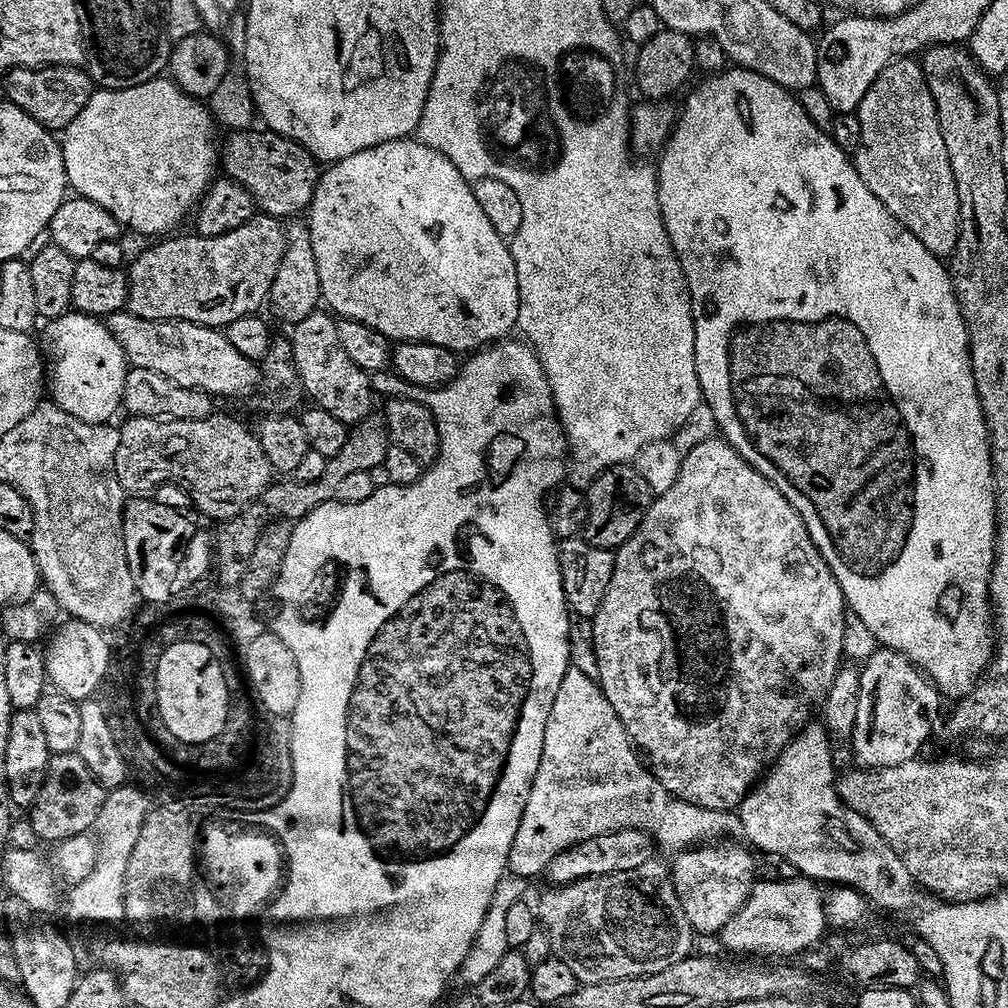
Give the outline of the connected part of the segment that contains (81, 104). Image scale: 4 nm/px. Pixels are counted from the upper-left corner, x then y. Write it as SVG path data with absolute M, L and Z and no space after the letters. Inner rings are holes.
M72 68L12 69L7 73L7 99L23 108L48 131L65 131L89 104L94 81L89 74Z

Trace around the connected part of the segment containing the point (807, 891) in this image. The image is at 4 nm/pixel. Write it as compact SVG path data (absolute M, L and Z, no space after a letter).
M796 876L794 877L794 880L770 880L768 882L762 882L762 880L757 881L753 888L752 892L747 900L747 902L744 904L743 908L738 911L726 924L722 932L719 934L718 938L719 941L722 940L723 946L736 953L736 954L756 954L758 958L764 958L760 956L794 956L796 954L801 955L804 953L807 953L810 949L813 949L816 945L819 945L821 942L819 942L824 934L827 933L828 927L827 927L827 920L823 916L823 901L824 901L824 894L823 891L820 892L818 890L819 885L815 881L811 881L808 879L808 877L801 877Z

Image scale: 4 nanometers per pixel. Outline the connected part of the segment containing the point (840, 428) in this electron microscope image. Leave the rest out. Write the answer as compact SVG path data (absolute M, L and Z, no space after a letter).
M736 66L736 67L733 67L733 68L732 68L732 69L731 69L731 70L725 70L725 71L723 71L723 72L721 72L721 73L720 73L720 74L719 74L719 75L709 75L709 76L708 76L708 77L707 77L707 79L705 79L705 80L704 80L704 81L706 81L706 82L705 82L705 84L700 84L700 85L698 85L698 86L697 86L697 88L696 88L696 89L694 89L694 90L693 90L693 92L692 92L692 97L690 97L690 98L689 98L689 100L688 100L688 101L686 101L686 102L685 102L685 104L684 104L684 113L682 113L682 112L680 112L680 113L679 113L679 116L678 116L678 119L677 119L677 120L676 120L676 121L675 121L675 128L674 128L674 129L673 129L673 131L672 131L672 135L671 135L671 139L670 139L670 140L669 140L669 141L668 141L668 143L667 143L667 144L666 144L666 145L665 145L665 147L664 147L664 149L663 149L663 151L662 151L662 155L661 155L661 156L660 156L660 157L659 157L659 160L658 160L658 161L660 161L660 164L659 164L659 163L658 163L658 179L659 179L659 181L660 181L660 209L661 209L661 210L662 210L662 218L663 218L663 219L664 219L664 225L665 225L665 226L666 226L666 230L667 230L667 231L668 231L668 237L669 237L669 238L670 238L670 242L671 242L671 243L672 243L672 245L673 245L673 246L674 246L674 250L675 250L675 251L676 251L676 255L677 255L677 256L679 256L679 258L680 258L680 265L681 265L681 266L682 266L682 270L683 270L683 271L684 271L684 276L685 276L685 277L686 277L686 279L687 279L687 280L688 280L688 293L690 293L690 295L691 295L691 296L692 296L692 313L693 313L693 314L694 314L694 318L695 318L695 319L696 319L696 369L697 369L697 370L698 370L698 378L699 378L699 379L700 379L700 390L701 390L701 393L702 393L702 396L703 396L703 399L704 399L704 400L705 400L705 401L706 401L706 404L707 404L707 407L708 407L708 404L709 404L709 406L710 406L710 407L712 407L712 412L713 412L713 414L714 414L714 415L716 415L716 420L717 420L717 422L718 422L718 423L720 423L720 428L721 428L721 430L722 430L722 431L724 431L724 432L721 432L721 433L722 433L722 436L723 436L723 439L725 439L725 440L727 440L727 441L728 441L728 443L729 443L729 444L731 444L731 445L732 445L732 447L733 447L733 448L735 448L735 449L736 449L736 451L737 451L737 452L739 452L739 453L740 453L740 455L741 455L741 456L743 456L743 457L744 457L744 459L745 459L745 460L747 460L747 461L748 461L748 463L749 463L749 464L751 464L751 465L752 465L752 467L753 467L753 468L756 468L756 469L757 469L757 470L758 470L758 471L760 471L760 472L761 472L761 474L762 474L762 475L764 475L764 476L765 476L765 477L766 477L766 478L767 478L767 480L768 480L768 481L769 481L769 482L770 482L770 483L771 483L771 484L773 484L773 485L774 485L774 487L775 487L775 488L777 488L777 490L779 490L779 492L782 492L782 493L783 493L783 494L784 494L784 496L785 496L785 497L786 497L786 499L788 499L788 501L790 501L790 503L792 503L792 504L794 504L794 505L797 505L797 506L803 506L803 504L813 504L813 506L814 506L814 507L816 507L816 508L803 508L803 507L801 507L801 508L800 508L800 509L799 509L799 513L800 513L800 516L801 516L801 517L802 517L802 519L804 519L804 525L805 525L805 526L806 526L806 527L808 527L808 532L809 532L809 534L810 534L810 535L812 535L812 540L813 540L813 542L815 542L815 543L816 543L816 548L817 548L817 549L818 549L818 550L819 550L819 551L820 551L820 552L821 552L821 553L822 553L822 555L824 555L824 560L825 560L825 562L826 562L826 563L828 563L828 565L829 565L829 566L830 566L830 570L831 570L831 571L832 571L832 573L833 573L833 574L835 574L835 575L836 575L836 580L837 580L837 582L839 582L839 583L840 583L840 585L841 585L841 586L842 586L842 594L843 594L843 595L844 595L844 602L845 602L845 605L847 605L847 607L848 607L848 608L849 608L849 609L850 609L850 612L851 612L851 615L852 615L852 612L853 612L853 614L854 614L854 615L856 615L856 616L857 616L857 618L858 618L858 619L860 619L860 620L861 620L861 622L862 622L862 623L864 623L864 628L865 628L865 630L866 630L866 631L868 631L868 632L869 632L869 634L870 634L870 635L872 635L872 636L873 636L873 638L874 638L874 639L876 639L876 640L877 640L877 642L878 642L878 643L877 643L877 645L880 645L880 646L883 646L883 647L885 647L885 648L890 648L890 649L892 649L892 651L893 651L893 652L897 652L897 653L898 653L898 654L902 654L902 655L903 655L903 656L905 656L905 657L906 657L906 658L907 658L907 659L908 659L908 661L910 661L910 663L911 663L911 664L914 664L914 665L916 665L916 667L917 667L917 668L919 668L919 669L920 669L920 671L921 671L921 672L923 672L923 673L924 673L924 675L925 675L925 676L927 676L927 677L928 677L928 679L929 679L929 680L931 680L931 681L932 681L932 683L933 683L933 684L935 684L935 685L936 685L936 687L937 687L937 688L939 688L939 689L940 689L940 691L941 691L941 693L943 693L943 695L944 695L944 696L945 696L945 697L948 697L948 696L954 696L954 697L953 697L953 698L961 698L961 697L964 697L964 696L966 696L966 695L968 695L968 693L969 693L969 692L970 692L970 691L971 691L971 690L972 690L972 689L973 689L973 688L975 688L975 687L976 687L976 686L977 686L977 684L978 684L978 681L979 681L979 680L980 680L980 679L981 679L981 677L979 677L979 676L980 676L980 675L982 675L982 674L983 674L983 672L984 672L984 667L986 667L986 666L987 666L987 664L988 664L988 667L989 667L989 665L991 665L991 664L992 664L992 663L993 663L993 660L994 660L994 624L993 624L993 621L992 621L992 620L991 620L991 619L990 619L990 597L989 597L989 595L988 595L988 582L989 582L989 580L991 580L991 578L992 578L992 565L993 565L993 564L995 564L995 562L996 562L996 490L995 490L995 488L993 488L993 487L992 487L992 446L991 446L991 443L990 443L990 441L989 441L989 439L988 439L988 427L987 427L987 424L986 424L986 423L985 423L985 421L984 421L984 412L983 412L983 411L981 411L981 409L980 409L980 399L979 399L979 398L978 398L978 396L977 396L977 390L976 390L976 383L975 383L975 382L974 382L974 376L973 376L973 374L972 374L972 362L971 362L971 359L970 359L970 353L969 353L969 351L968 351L968 327L967 327L967 326L966 326L966 322L965 322L965 321L964 321L964 315L962 315L962 314L961 314L961 312L960 312L960 304L959 304L959 303L958 303L958 301L956 301L956 292L955 292L955 291L954 291L954 289L953 289L953 288L952 288L952 277L951 277L951 275L950 275L950 272L949 272L949 269L948 269L948 268L947 268L947 267L946 267L946 264L945 264L945 261L944 261L944 260L943 260L943 259L941 259L941 257L938 257L938 256L936 256L936 255L934 255L934 253L933 253L933 252L931 252L931 251L930 251L930 250L926 250L926 246L922 246L922 242L918 242L918 238L917 238L917 237L916 237L916 235L915 235L915 234L914 234L914 233L913 233L913 232L909 232L909 231L908 231L908 229L907 229L907 228L905 228L905 227L904 227L904 225L903 225L903 224L900 224L900 223L899 223L899 222L898 222L898 221L896 221L896 219L895 219L895 218L893 218L893 216L891 216L891 215L890 215L890 214L889 214L889 213L888 213L888 211L887 211L887 210L886 210L886 206L882 206L882 202L881 202L881 201L880 201L880 199L879 199L879 198L877 198L877 196L875 196L875 194L873 194L873 193L872 193L872 191L871 191L871 190L869 190L869 189L868 189L868 187L867 187L867 186L866 186L866 182L862 182L862 178L861 178L861 177L860 177L860 175L859 175L859 174L858 174L858 170L857 170L857 169L856 169L856 165L855 165L855 163L853 163L853 161L852 161L852 160L851 160L851 159L850 159L850 156L849 156L849 153L848 153L848 156L847 156L847 154L846 154L846 153L844 153L844 152L843 152L843 150L842 150L842 149L840 149L840 148L839 148L839 146L838 146L838 145L836 145L836 144L835 144L835 142L834 142L834 141L832 141L832 140L831 140L831 138L830 138L830 137L828 137L828 135L829 135L829 133L828 133L828 132L827 132L827 131L825 131L825 129L823 129L823 128L819 128L819 127L818 127L818 126L816 126L816 125L815 125L815 124L814 124L814 122L812 122L812 121L811 121L811 119L810 119L810 117L809 117L809 116L808 116L808 109L807 109L807 107L805 107L805 105L804 105L804 104L803 104L803 103L801 103L801 101L800 101L800 104L799 104L799 102L798 102L798 101L796 101L796 100L799 100L799 99L797 99L797 97L796 97L796 96L795 96L795 95L793 95L793 93L791 93L791 92L789 92L789 91L788 91L788 89L786 89L786 88L783 88L783 87L782 87L782 86L778 86L778 85L777 85L777 84L775 84L775 83L774 83L774 81L772 81L772 80L768 80L768 79L766 79L766 77L765 77L765 76L759 76L759 74L758 74L758 73L757 73L757 72L750 72L750 71L748 71L748 69L747 69L747 68L742 68L742 67L739 67L739 66Z

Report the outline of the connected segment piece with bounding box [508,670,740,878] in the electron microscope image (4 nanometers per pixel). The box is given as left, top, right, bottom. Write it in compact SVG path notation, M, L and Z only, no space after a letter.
M569 670L550 710L542 762L532 783L532 792L528 795L524 817L514 838L514 846L508 855L511 875L532 878L535 872L543 873L548 863L558 858L558 854L590 838L598 838L611 832L647 832L661 853L672 852L671 854L688 852L701 845L711 845L738 832L740 818L735 811L719 812L704 808L701 804L694 804L688 798L679 800L674 793L668 792L672 790L669 785L660 781L659 775L649 771L646 764L644 769L643 763L645 764L645 761L638 755L628 729L600 686L585 673Z

